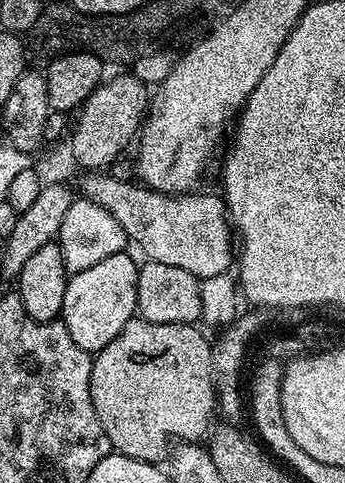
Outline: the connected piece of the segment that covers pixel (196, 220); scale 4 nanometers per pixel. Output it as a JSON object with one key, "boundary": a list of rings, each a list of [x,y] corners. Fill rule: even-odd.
{"boundary":[[[88,173],[84,179],[83,198],[93,199],[96,203],[103,203],[109,213],[122,225],[133,244],[137,243],[148,254],[147,258],[153,263],[162,265],[178,265],[178,269],[186,269],[186,273],[204,280],[215,275],[225,274],[227,268],[234,263],[234,231],[230,226],[230,212],[221,196],[192,195],[186,193],[180,196],[166,195],[160,191],[153,191],[143,185],[131,187],[120,179],[108,175],[112,173]]]}

